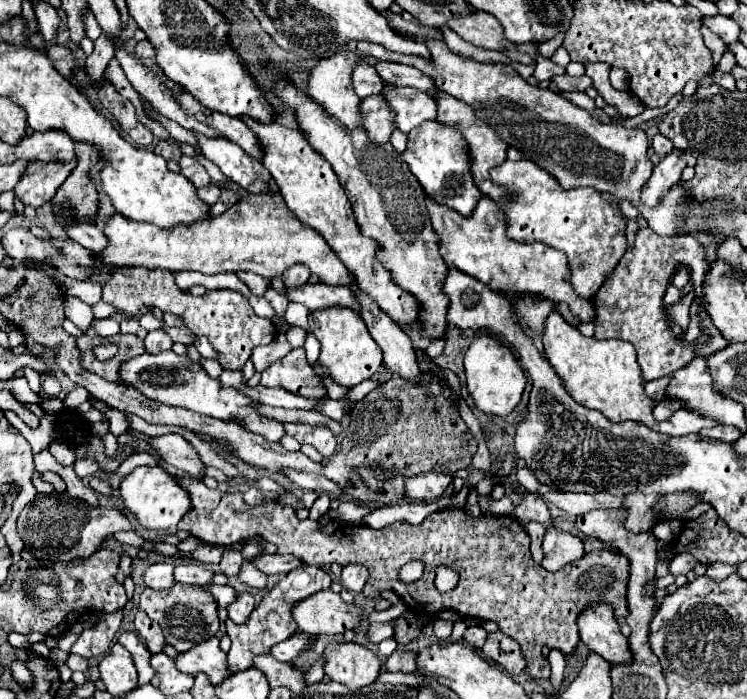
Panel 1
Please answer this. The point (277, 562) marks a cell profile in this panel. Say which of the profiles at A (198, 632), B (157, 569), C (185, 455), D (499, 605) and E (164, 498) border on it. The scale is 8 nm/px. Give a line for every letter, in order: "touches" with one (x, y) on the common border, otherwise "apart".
A: apart
B: apart
C: apart
D: touches (292, 555)
E: apart

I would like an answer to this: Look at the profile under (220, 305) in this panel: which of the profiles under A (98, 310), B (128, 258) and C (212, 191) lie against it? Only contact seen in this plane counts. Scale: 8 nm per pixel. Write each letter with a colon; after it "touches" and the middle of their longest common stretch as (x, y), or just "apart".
A: touches (110, 304)
B: touches (144, 267)
C: apart

